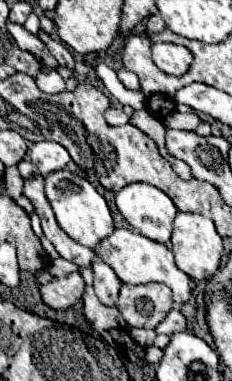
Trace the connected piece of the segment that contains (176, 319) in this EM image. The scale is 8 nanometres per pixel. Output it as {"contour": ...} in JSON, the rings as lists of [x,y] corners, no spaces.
{"contour":[[[172,310],[172,312],[166,316],[166,320],[164,320],[162,324],[158,324],[156,332],[170,336],[170,334],[174,334],[174,332],[184,332],[186,326],[188,326],[186,316],[184,316],[180,310]]]}

